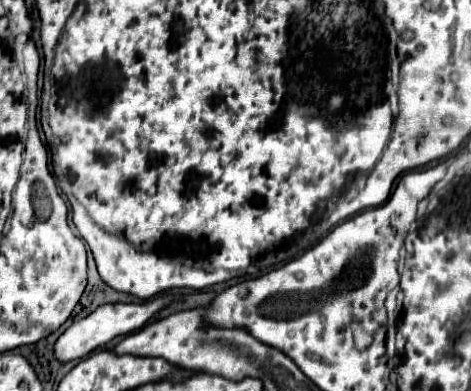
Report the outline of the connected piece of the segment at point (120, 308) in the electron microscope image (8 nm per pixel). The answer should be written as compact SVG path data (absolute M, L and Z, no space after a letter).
M157 298L157 300L151 300L151 302L145 302L145 304L105 304L105 306L99 306L95 312L91 312L89 316L81 318L81 320L75 320L55 342L53 346L53 354L59 362L69 362L69 360L77 360L77 358L83 358L87 356L91 350L107 344L109 340L113 340L115 336L125 336L125 334L131 334L139 328L145 326L145 322L155 314L159 312L165 304L169 302L169 298Z

